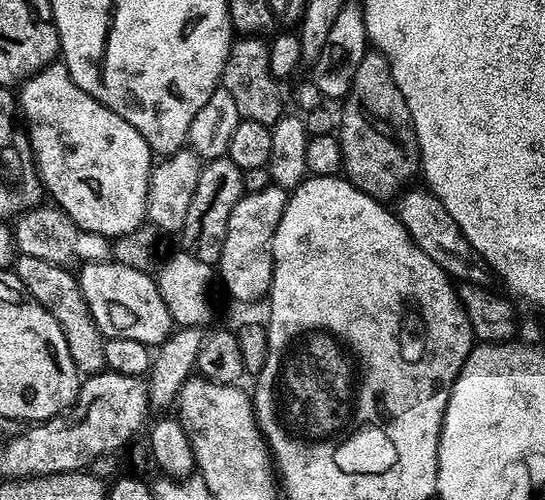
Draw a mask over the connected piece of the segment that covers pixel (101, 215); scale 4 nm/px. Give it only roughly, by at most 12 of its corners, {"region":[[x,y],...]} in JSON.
{"region":[[62,63],[23,82],[47,196],[115,239],[148,215],[154,154]]}

